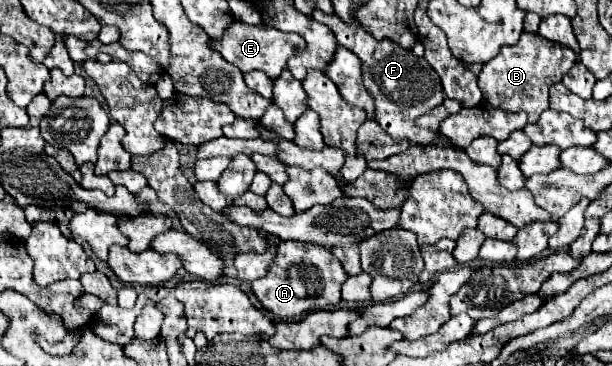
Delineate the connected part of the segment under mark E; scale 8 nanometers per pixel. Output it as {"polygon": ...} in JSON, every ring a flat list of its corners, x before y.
{"polygon":[[235,22,235,24,231,24,229,32,225,32,225,40,211,42,211,48,215,48,229,64,237,66,241,72,261,70,271,80,275,80,275,78,281,76,283,70,287,70,287,60,305,50,305,40,297,34,281,32,281,30,277,30,273,26,267,26,267,24,249,26,249,24,243,24,243,22]]}

